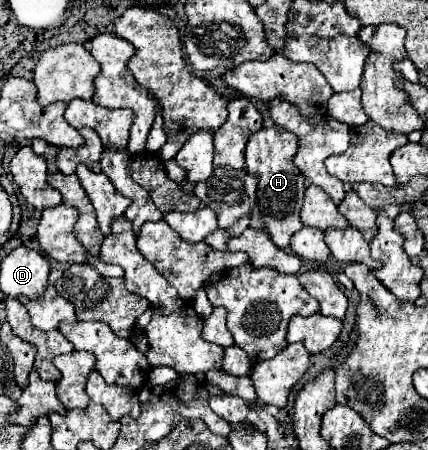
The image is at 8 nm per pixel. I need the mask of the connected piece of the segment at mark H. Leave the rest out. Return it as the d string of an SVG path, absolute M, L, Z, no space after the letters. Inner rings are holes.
M266 120L262 130L252 134L252 138L246 144L246 170L254 176L258 176L258 206L262 210L262 220L266 226L266 232L270 234L272 242L286 250L290 248L290 238L302 228L300 220L300 208L304 200L304 176L300 176L300 170L294 166L292 158L298 148L298 138L276 126L272 120Z

